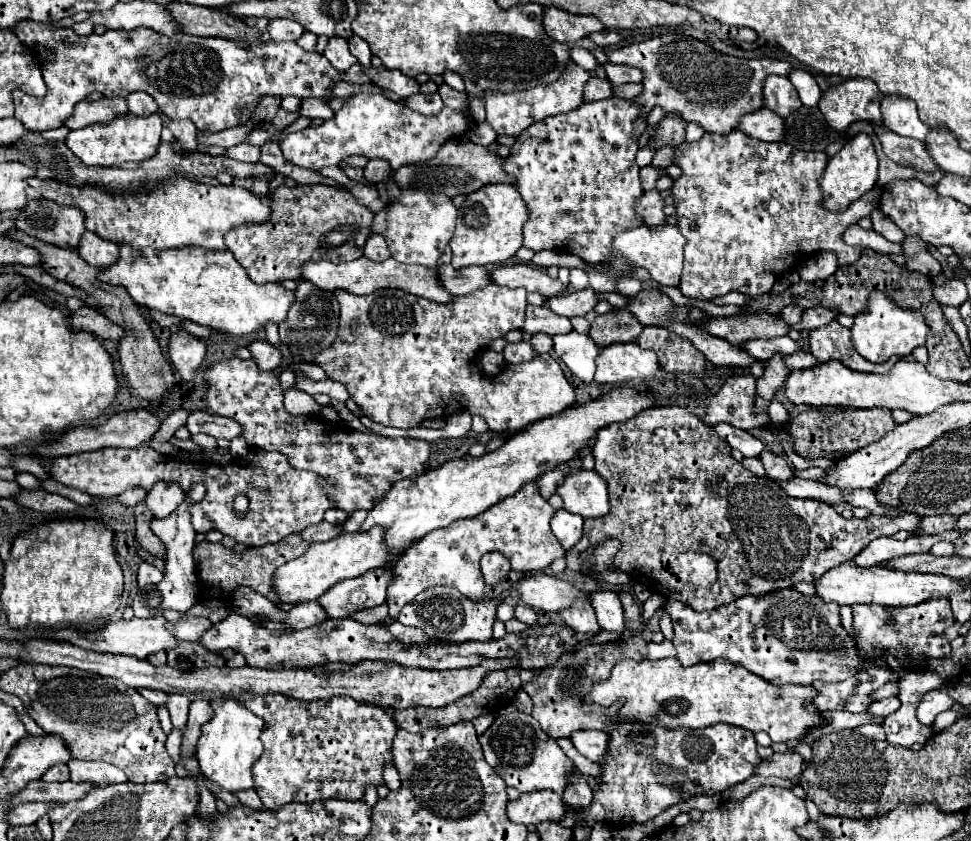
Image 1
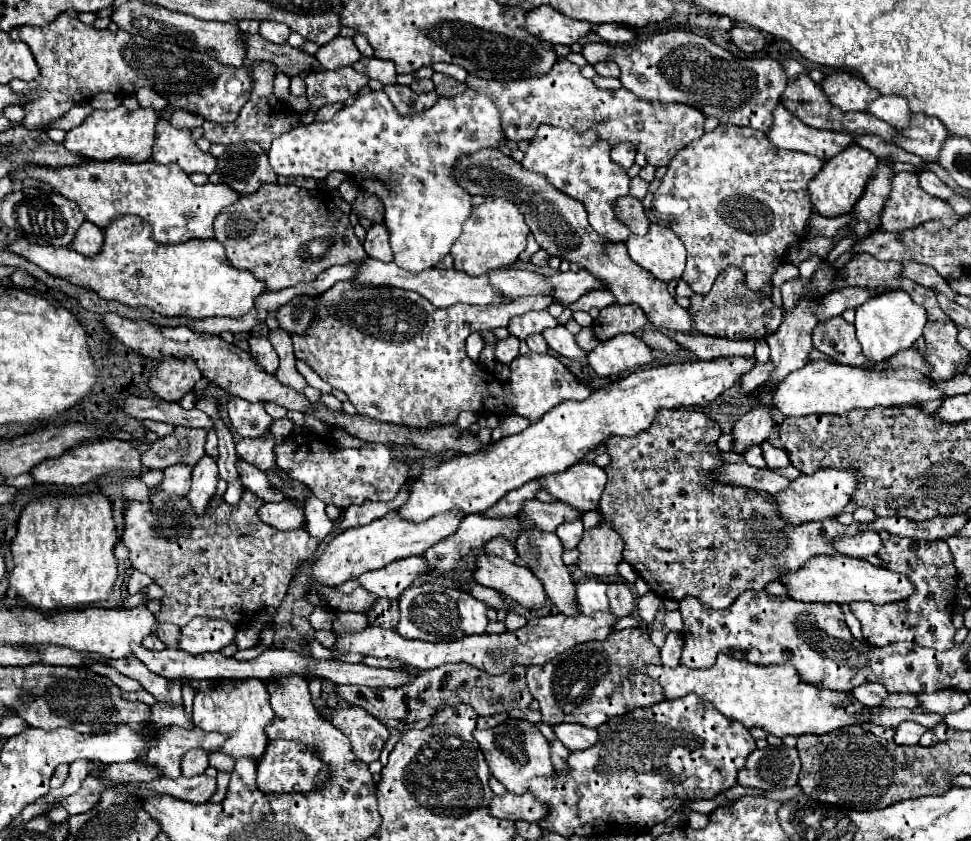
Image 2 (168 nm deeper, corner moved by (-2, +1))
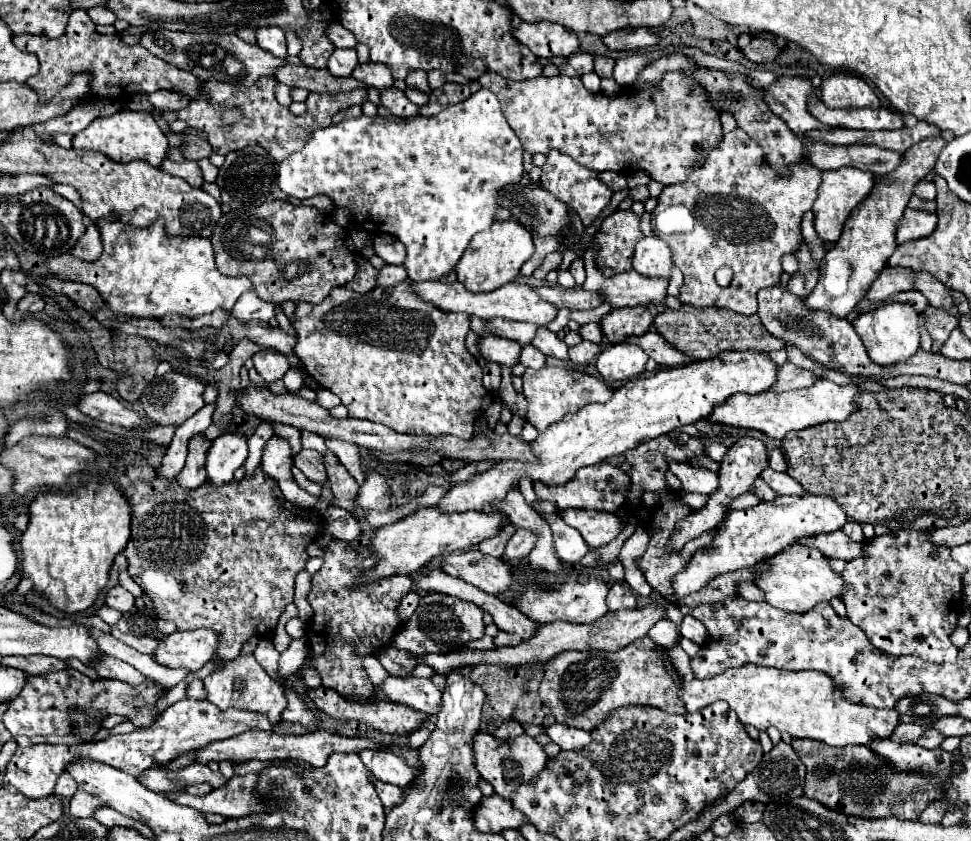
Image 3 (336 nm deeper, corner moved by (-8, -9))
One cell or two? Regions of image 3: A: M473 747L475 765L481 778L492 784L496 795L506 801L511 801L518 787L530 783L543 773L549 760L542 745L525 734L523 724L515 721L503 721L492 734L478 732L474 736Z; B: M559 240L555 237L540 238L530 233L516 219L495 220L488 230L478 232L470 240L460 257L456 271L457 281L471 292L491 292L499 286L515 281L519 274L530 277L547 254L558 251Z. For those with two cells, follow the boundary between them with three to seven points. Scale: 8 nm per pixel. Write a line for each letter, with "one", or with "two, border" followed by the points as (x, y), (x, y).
A: two, border (524, 733), (508, 739), (493, 737), (492, 734)
B: two, border (534, 236), (532, 238), (534, 251), (521, 266), (519, 273)

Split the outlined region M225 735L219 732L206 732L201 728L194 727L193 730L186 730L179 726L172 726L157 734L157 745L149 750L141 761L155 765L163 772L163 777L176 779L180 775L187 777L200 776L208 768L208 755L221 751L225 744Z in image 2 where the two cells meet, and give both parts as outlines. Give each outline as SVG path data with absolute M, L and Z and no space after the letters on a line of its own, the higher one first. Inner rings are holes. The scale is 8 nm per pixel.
M172 726L157 734L156 747L140 760L155 765L163 772L163 777L176 779L181 775L181 763L188 751L203 749L206 755L220 752L225 739L226 736L219 732L206 732L198 727L186 730Z
M203 749L188 751L181 763L181 775L187 777L200 776L208 768L208 755Z

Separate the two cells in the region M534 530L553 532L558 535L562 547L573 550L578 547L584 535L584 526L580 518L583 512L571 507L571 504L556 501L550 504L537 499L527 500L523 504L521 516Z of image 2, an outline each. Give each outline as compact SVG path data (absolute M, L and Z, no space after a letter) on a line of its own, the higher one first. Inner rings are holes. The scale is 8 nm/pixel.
M537 499L525 501L521 516L523 514L526 522L534 524L534 526L530 526L534 530L553 533L556 528L559 528L559 524L572 522L583 516L583 512L577 511L577 508L571 507L571 504L561 501L547 504Z
M581 519L573 520L572 522L563 522L556 528L555 534L558 535L562 547L566 550L573 550L578 547L584 535L584 526Z

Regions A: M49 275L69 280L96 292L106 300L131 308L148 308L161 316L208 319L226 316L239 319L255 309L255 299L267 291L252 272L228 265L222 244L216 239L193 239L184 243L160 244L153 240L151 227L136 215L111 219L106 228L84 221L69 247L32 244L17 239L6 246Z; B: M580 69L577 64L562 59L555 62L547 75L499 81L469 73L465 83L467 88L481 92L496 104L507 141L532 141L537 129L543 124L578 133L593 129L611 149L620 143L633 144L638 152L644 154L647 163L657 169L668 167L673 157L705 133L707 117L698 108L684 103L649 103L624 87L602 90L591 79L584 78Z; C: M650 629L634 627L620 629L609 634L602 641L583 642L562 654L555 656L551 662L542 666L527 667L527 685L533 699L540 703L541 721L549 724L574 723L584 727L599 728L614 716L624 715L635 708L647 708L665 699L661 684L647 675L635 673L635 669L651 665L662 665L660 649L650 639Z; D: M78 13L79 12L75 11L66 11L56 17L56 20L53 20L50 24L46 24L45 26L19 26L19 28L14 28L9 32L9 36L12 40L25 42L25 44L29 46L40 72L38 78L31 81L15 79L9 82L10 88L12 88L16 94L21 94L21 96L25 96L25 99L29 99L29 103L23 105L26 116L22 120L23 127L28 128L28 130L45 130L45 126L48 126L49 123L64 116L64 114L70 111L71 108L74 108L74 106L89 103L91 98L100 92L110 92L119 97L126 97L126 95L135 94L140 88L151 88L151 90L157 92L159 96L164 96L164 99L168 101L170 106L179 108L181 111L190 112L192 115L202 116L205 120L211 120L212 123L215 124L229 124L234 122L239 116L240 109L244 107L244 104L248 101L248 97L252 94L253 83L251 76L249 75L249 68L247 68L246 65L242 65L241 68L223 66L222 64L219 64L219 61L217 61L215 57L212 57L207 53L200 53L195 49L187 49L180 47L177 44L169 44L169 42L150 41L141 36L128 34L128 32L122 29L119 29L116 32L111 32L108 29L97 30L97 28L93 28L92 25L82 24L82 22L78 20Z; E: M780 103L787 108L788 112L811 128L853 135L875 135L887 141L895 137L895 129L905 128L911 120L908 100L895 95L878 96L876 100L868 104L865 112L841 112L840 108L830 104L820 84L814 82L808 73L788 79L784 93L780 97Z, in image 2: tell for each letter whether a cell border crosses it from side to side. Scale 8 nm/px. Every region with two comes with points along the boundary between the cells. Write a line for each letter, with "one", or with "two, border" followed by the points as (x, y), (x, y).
A: two, border (103, 229), (101, 248), (94, 255), (83, 255), (70, 245)
B: one
C: one
D: one
E: two, border (865, 111), (887, 122), (894, 129)

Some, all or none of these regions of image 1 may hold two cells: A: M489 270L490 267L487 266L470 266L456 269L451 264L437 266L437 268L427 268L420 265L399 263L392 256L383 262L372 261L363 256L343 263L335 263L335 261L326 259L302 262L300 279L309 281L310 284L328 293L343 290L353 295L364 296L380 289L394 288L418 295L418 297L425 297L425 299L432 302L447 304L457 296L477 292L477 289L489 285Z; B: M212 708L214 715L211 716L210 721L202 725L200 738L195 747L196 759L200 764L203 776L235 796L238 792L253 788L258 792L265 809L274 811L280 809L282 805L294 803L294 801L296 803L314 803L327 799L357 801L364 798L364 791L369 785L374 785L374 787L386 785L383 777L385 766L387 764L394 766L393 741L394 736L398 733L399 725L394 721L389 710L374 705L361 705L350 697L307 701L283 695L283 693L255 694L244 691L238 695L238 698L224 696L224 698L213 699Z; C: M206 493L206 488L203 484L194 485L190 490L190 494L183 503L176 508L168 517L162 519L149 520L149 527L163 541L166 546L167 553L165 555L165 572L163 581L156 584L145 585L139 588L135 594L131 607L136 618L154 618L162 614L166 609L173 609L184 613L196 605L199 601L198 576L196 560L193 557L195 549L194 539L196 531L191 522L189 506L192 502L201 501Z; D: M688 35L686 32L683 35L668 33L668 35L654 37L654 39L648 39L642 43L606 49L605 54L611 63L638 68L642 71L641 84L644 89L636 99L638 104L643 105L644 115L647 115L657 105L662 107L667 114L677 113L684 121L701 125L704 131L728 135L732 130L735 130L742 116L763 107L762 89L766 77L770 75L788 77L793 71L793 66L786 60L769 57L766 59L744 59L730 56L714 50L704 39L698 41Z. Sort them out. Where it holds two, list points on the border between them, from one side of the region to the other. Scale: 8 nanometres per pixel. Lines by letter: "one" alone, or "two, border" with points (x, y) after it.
A: two, border (437, 268), (436, 277), (454, 297)
B: two, border (236, 700), (264, 721), (263, 729), (259, 734), (263, 751), (251, 767), (253, 787)
C: one
D: one

